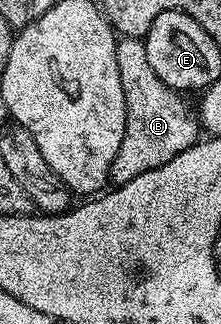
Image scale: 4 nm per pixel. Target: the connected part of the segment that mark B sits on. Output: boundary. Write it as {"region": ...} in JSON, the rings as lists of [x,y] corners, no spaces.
{"region":[[[120,37],[115,43],[117,48],[117,72],[121,72],[121,92],[125,92],[125,140],[117,148],[117,156],[111,165],[110,181],[122,184],[133,180],[149,168],[161,168],[173,156],[185,152],[201,138],[198,117],[183,103],[184,95],[177,90],[170,90],[153,72],[149,56],[145,52],[142,38]]]}

